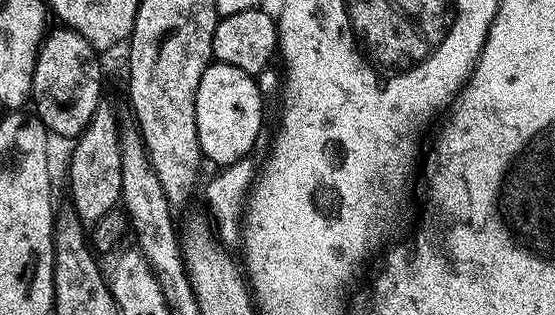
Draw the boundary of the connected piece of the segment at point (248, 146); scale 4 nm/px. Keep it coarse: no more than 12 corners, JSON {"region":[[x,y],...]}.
{"region":[[213,63],[196,92],[200,152],[232,167],[264,125],[257,78]]}

